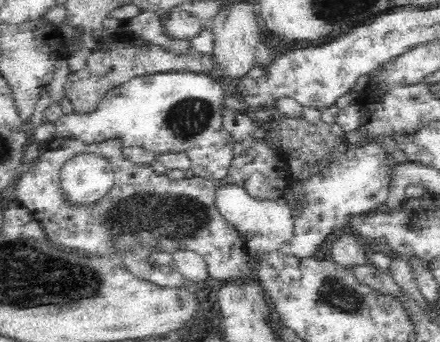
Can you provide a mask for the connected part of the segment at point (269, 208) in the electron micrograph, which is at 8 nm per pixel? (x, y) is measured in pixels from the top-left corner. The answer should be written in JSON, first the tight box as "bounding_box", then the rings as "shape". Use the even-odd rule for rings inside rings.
{"bounding_box":[214,185,294,259],"shape":[[[223,185],[216,190],[214,200],[217,213],[223,215],[230,224],[234,222],[234,228],[241,232],[252,259],[265,252],[284,250],[285,242],[293,237],[294,211],[284,195],[274,199],[256,199],[232,185]]]}

